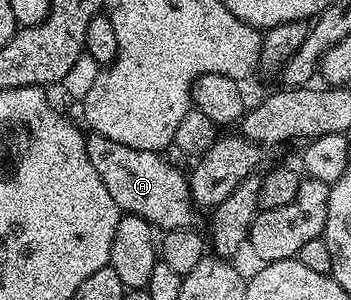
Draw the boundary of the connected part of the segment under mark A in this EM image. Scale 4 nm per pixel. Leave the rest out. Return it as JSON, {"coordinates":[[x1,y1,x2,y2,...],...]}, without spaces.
{"coordinates":[[95,132,86,136,85,150,87,159,91,159,91,167,95,167,99,179,103,179,103,187,107,187,122,214,139,215,161,231,183,229,194,224,195,206,189,196,186,174,181,174,171,162,164,161,160,152,123,147,123,143,115,143,115,139,107,139]]}

